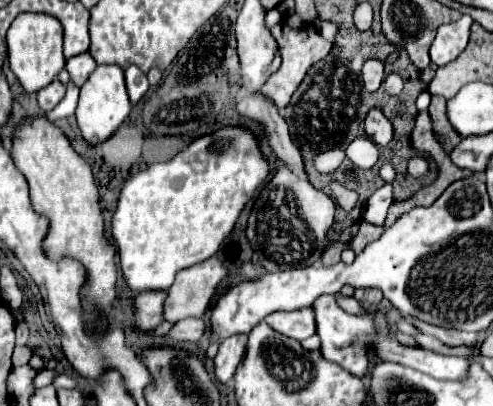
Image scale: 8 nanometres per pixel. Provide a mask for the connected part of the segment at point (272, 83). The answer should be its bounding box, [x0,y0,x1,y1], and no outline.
[261,23,333,109]

